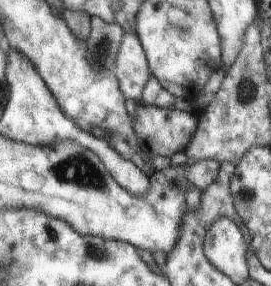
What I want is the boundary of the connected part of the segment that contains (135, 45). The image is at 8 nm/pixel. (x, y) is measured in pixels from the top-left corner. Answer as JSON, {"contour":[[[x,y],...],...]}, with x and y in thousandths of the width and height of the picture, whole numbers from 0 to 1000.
{"contour":[[[461,115],[439,192],[424,206],[424,234],[410,248],[432,269],[454,339],[491,346],[513,367],[528,311],[557,276],[557,241],[506,122]]]}

